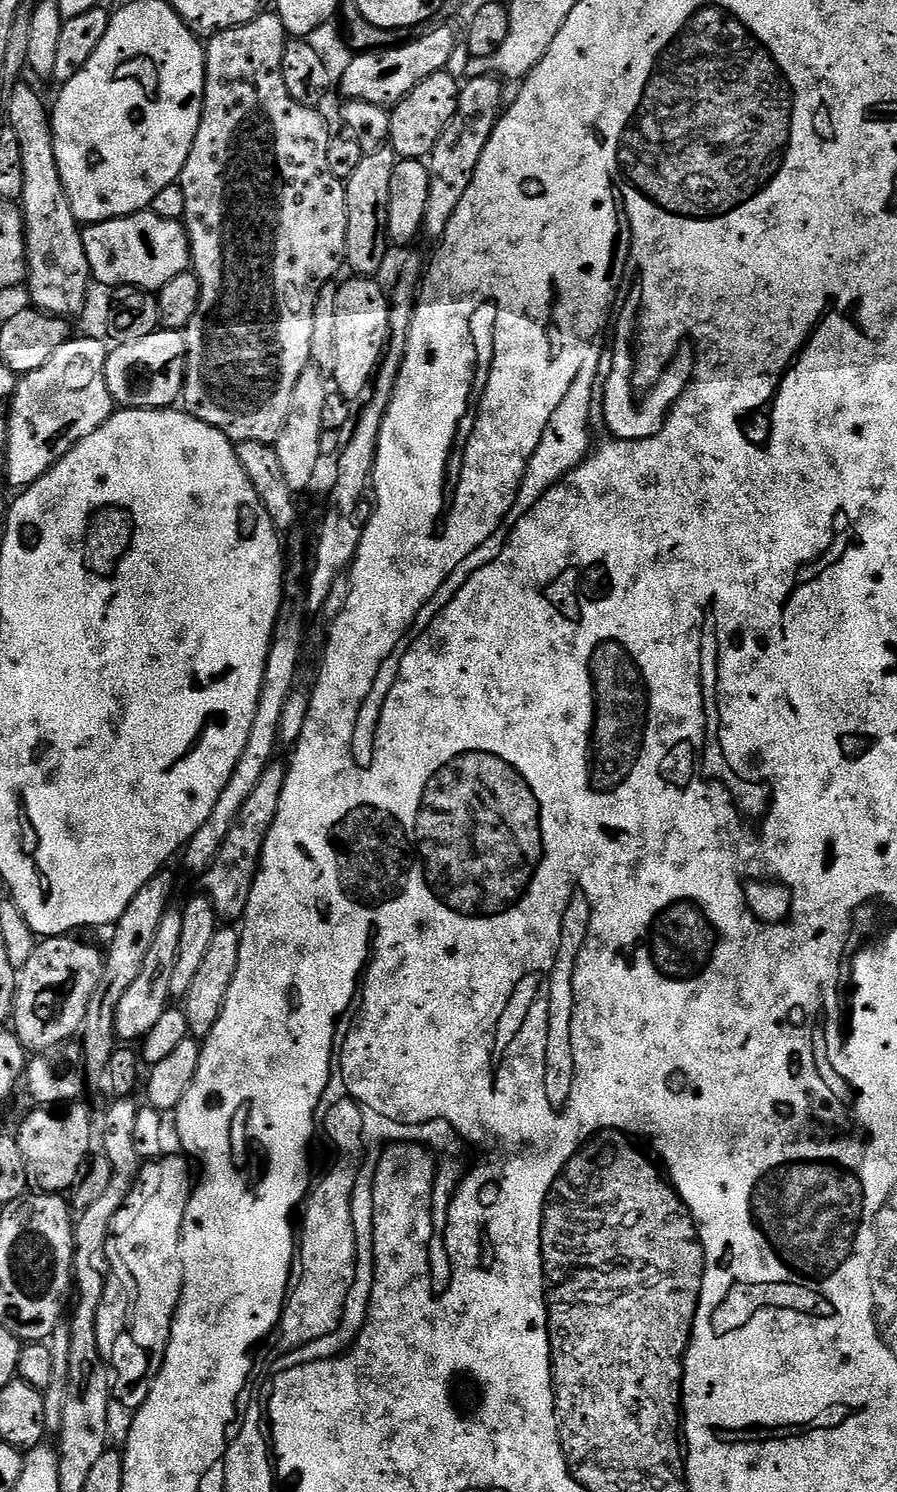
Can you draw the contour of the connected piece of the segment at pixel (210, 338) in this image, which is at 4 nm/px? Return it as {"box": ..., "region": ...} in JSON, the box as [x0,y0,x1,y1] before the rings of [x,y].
{"box":[179,10,348,445],"region":[[[265,10],[261,12],[258,18],[254,18],[249,24],[243,24],[237,28],[231,28],[225,32],[211,37],[207,41],[206,51],[204,54],[204,65],[206,66],[206,82],[204,83],[204,109],[202,110],[202,122],[198,126],[198,134],[194,138],[194,146],[190,146],[190,158],[186,158],[186,166],[182,170],[179,178],[180,189],[186,198],[186,210],[184,211],[183,225],[188,230],[188,242],[192,250],[191,267],[194,269],[198,282],[200,283],[200,297],[198,298],[198,310],[194,310],[194,318],[190,318],[187,329],[184,332],[184,341],[188,347],[188,361],[186,362],[186,370],[184,371],[184,390],[182,393],[182,404],[187,412],[194,418],[198,418],[202,422],[206,422],[210,426],[214,426],[218,430],[222,430],[222,434],[226,434],[229,440],[239,442],[266,442],[275,445],[276,439],[282,434],[282,430],[286,426],[286,418],[290,414],[290,398],[294,395],[294,386],[298,383],[298,374],[302,374],[302,370],[310,367],[308,360],[312,356],[312,339],[316,336],[316,295],[324,288],[327,280],[332,280],[336,276],[336,271],[341,267],[345,267],[346,261],[346,222],[348,221],[348,189],[345,181],[334,178],[334,174],[330,174],[330,166],[326,166],[326,150],[328,149],[328,141],[330,139],[330,131],[328,132],[328,124],[319,115],[317,109],[307,108],[298,102],[294,102],[294,98],[290,98],[290,90],[286,90],[286,78],[282,78],[282,54],[284,48],[288,45],[290,37],[288,31],[282,26],[282,18],[276,15],[275,11]]]}

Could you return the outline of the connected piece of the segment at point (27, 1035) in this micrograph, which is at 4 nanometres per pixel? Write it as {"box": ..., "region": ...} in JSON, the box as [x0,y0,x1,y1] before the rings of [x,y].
{"box":[10,935,104,1054],"region":[[[71,935],[66,936],[49,936],[41,939],[37,943],[36,948],[30,954],[30,958],[26,958],[26,962],[18,969],[18,983],[16,986],[16,1001],[12,1007],[12,1019],[10,1021],[11,1027],[14,1029],[16,1037],[22,1042],[22,1046],[32,1054],[39,1054],[48,1052],[51,1048],[59,1048],[73,1039],[72,1035],[79,1033],[84,1026],[84,1019],[86,1018],[86,1010],[90,1006],[90,998],[94,994],[94,990],[98,986],[98,982],[102,978],[102,970],[104,969],[104,956],[92,944],[83,944],[80,940],[72,940]]]}

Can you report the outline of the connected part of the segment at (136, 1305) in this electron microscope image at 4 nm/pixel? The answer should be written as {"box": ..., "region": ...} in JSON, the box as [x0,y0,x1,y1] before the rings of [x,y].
{"box":[98,1154,194,1410],"region":[[[164,1154],[139,1165],[136,1182],[128,1191],[128,1197],[124,1199],[118,1214],[112,1219],[104,1247],[108,1256],[108,1281],[102,1306],[98,1306],[98,1346],[105,1364],[114,1375],[110,1384],[111,1399],[115,1403],[117,1400],[129,1410],[140,1408],[142,1402],[146,1402],[146,1394],[150,1394],[150,1386],[164,1361],[172,1319],[184,1285],[184,1268],[180,1264],[180,1235],[186,1206],[192,1197],[194,1168],[183,1155],[180,1156]]]}

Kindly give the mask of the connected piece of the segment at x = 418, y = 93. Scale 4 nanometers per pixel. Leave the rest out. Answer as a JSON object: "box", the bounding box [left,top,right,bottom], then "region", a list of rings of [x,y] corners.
{"box":[390,70,461,160],"region":[[[445,70],[430,74],[430,78],[418,82],[418,86],[414,86],[414,90],[410,90],[410,94],[406,94],[406,98],[402,98],[391,109],[390,147],[397,157],[419,160],[427,158],[434,150],[442,130],[446,130],[450,118],[454,118],[458,110],[461,85],[456,84],[450,73],[451,71]]]}

